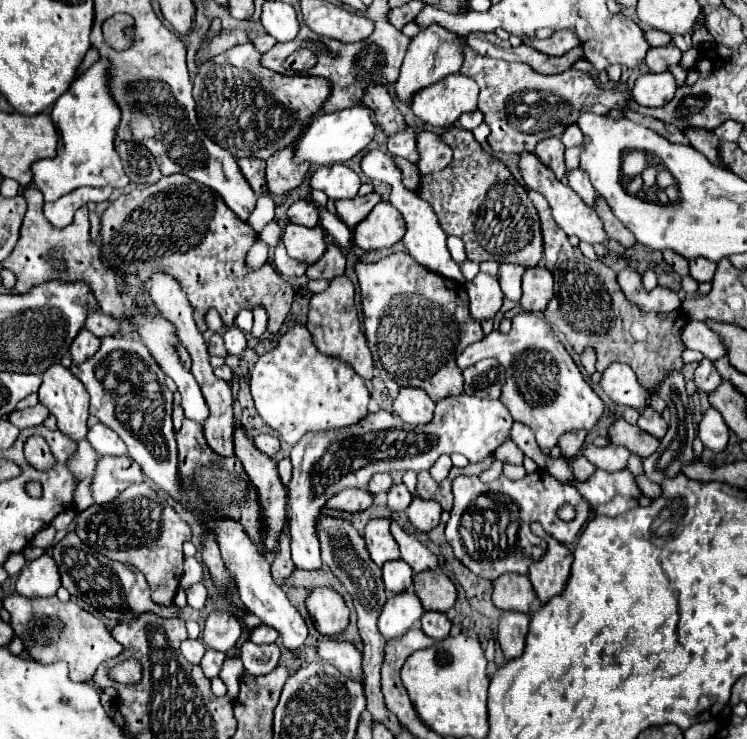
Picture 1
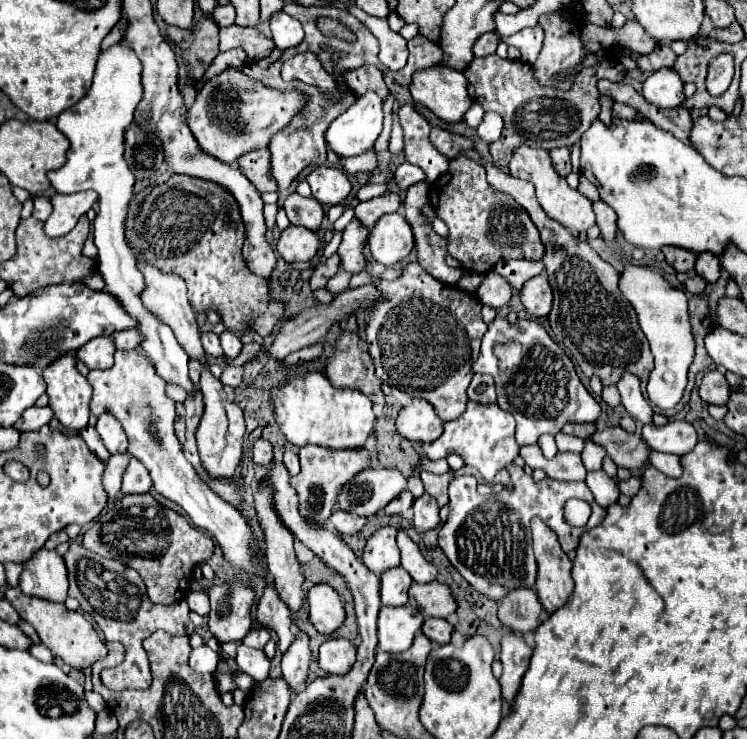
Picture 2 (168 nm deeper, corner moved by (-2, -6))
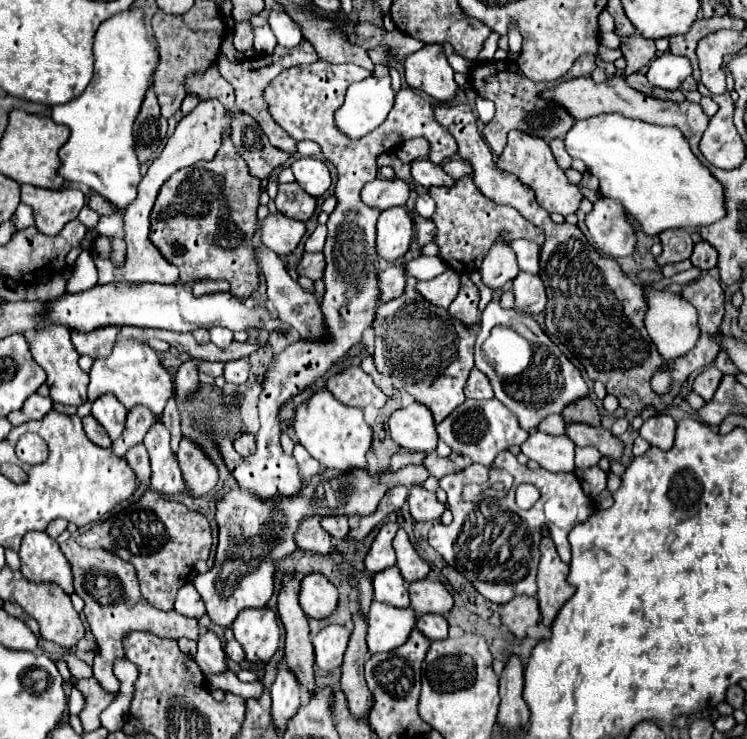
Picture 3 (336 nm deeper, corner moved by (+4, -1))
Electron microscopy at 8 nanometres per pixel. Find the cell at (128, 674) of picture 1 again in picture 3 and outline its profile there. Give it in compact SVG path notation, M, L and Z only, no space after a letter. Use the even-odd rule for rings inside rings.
M69 538L67 542L61 544L61 552L65 554L65 558L71 564L75 594L81 596L85 602L83 614L101 648L99 656L95 658L95 664L93 664L93 674L107 692L119 692L121 682L113 672L113 664L115 664L115 660L125 658L125 650L121 648L121 644L129 632L145 630L145 632L153 632L157 636L167 636L167 638L187 636L191 640L197 640L197 636L199 636L197 620L189 618L189 616L181 616L175 610L161 612L161 610L153 608L151 604L147 604L143 594L139 592L135 568L131 564L127 564L125 560L121 560L117 554L107 552L107 550L85 550L79 544L75 544L73 538Z

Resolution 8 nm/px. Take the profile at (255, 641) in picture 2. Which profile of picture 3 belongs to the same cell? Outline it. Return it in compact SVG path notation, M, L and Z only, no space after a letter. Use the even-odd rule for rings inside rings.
M269 608L243 610L231 628L251 662L267 662L279 646L277 616Z

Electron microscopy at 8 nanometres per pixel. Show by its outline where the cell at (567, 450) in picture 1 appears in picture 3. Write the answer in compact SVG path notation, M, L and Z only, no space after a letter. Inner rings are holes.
M583 398L575 404L569 404L561 414L563 414L563 420L567 424L583 422L583 424L589 424L589 426L601 426L601 416L597 412L597 406L589 398Z

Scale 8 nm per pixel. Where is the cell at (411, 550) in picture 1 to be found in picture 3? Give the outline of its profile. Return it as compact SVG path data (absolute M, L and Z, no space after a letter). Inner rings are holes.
M403 528L397 530L397 536L393 538L393 548L397 552L397 566L407 582L415 582L427 576L429 564L417 554L417 550L409 542L407 532Z

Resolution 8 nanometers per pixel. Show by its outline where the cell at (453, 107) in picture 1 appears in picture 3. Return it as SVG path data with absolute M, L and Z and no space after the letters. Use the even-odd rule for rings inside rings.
M427 44L413 52L403 62L405 80L411 88L421 90L437 102L451 102L459 90L453 80L453 68L449 66L439 44Z

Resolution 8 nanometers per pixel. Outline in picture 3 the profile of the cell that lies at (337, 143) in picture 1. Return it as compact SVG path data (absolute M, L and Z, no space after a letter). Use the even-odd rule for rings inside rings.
M369 76L361 82L355 82L349 86L347 90L347 96L345 96L345 102L343 106L335 112L335 126L341 134L349 136L351 140L359 140L361 136L373 132L389 114L391 106L393 106L393 96L395 92L391 90L391 80L389 76L385 78L375 78L375 76Z

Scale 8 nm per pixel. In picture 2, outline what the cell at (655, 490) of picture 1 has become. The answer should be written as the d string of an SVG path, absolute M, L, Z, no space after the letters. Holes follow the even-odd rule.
M629 477L627 481L619 481L619 491L627 497L633 497L639 491L639 479L637 477Z

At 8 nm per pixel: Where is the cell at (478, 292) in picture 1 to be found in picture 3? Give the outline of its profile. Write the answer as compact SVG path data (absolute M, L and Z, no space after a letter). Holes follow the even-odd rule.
M497 242L483 260L479 272L481 272L481 282L491 290L499 290L503 288L505 282L513 280L519 274L519 266L511 246Z

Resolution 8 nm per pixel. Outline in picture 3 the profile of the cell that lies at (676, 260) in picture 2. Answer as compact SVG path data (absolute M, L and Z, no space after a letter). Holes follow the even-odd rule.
M669 230L669 232L661 232L659 234L663 252L657 258L657 262L661 266L665 264L673 264L673 262L681 262L685 258L691 256L693 252L693 242L687 230Z

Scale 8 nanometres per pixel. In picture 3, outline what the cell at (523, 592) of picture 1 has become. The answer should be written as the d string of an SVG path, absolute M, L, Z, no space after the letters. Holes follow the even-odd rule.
M515 596L501 606L501 624L505 624L515 636L523 638L529 626L535 626L541 612L537 600L531 596Z

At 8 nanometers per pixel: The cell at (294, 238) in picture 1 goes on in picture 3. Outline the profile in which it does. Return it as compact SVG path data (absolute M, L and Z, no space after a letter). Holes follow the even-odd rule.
M269 214L261 226L261 242L277 256L289 256L305 234L305 224L281 214Z

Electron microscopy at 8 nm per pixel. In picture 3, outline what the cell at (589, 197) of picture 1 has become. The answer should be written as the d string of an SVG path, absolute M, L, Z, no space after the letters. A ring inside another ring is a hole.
M643 288L645 294L645 328L653 340L653 344L657 346L657 352L663 358L661 368L655 372L655 376L651 378L651 388L653 392L657 392L659 396L667 394L671 390L671 362L685 356L697 342L699 338L699 324L697 324L697 310L693 308L693 304L689 304L685 298L681 298L681 294L675 294L671 290L647 290Z

